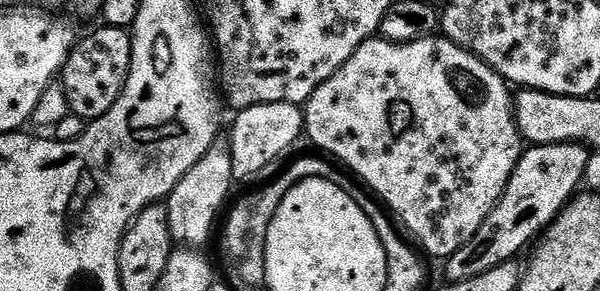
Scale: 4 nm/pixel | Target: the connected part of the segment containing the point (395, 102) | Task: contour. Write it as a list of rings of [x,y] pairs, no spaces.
[[[442,35],[400,45],[372,39],[361,43],[349,63],[313,91],[305,106],[305,133],[317,148],[324,149],[319,151],[332,158],[339,153],[339,145],[371,145],[371,181],[367,185],[405,229],[407,224],[406,232],[424,250],[446,259],[481,231],[481,223],[497,207],[525,152],[510,91],[497,71]]]

